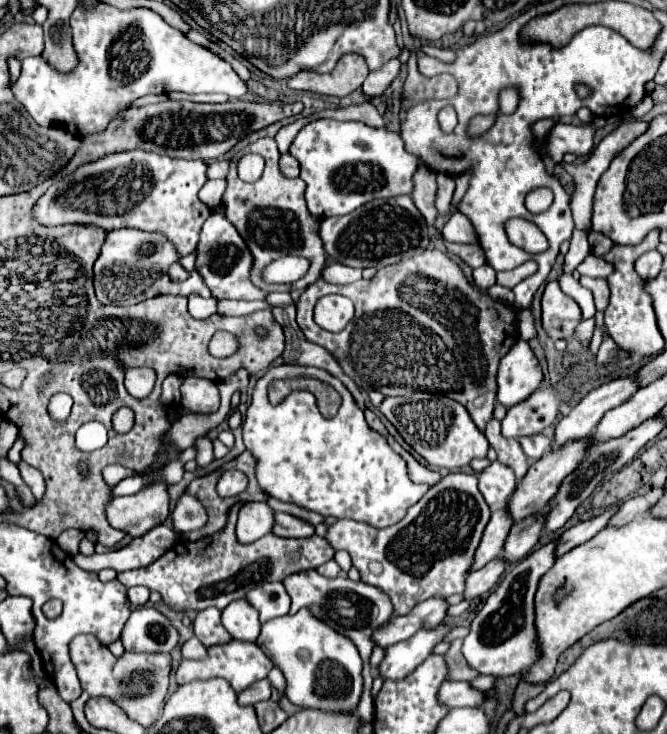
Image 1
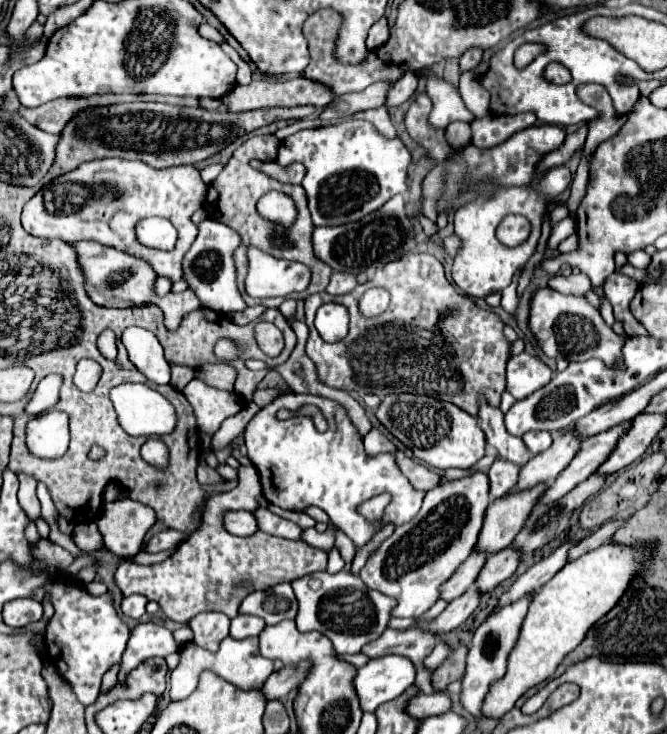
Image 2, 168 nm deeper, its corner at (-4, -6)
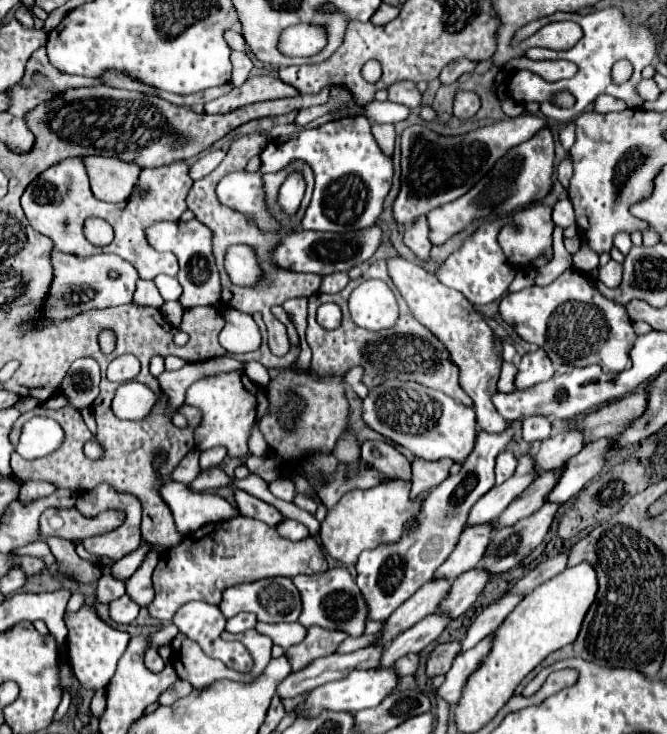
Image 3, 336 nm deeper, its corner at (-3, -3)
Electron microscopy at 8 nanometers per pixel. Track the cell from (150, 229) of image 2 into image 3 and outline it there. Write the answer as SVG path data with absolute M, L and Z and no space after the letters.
M159 221L147 229L147 241L153 249L159 251L171 251L179 259L179 283L183 287L183 295L179 297L179 303L185 309L197 307L197 305L215 305L221 303L221 279L219 269L213 257L213 231L203 225L201 221Z

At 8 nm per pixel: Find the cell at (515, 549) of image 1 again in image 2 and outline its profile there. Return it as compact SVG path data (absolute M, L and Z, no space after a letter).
M504 548L500 550L498 554L492 554L488 556L486 564L482 566L478 578L476 578L476 588L480 590L480 594L486 594L490 590L494 590L502 580L510 578L516 568L518 568L518 560L520 560L520 554L516 548Z

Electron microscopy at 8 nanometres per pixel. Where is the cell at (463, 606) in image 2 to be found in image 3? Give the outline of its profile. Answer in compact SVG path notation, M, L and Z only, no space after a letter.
M435 611L429 617L415 623L411 629L397 635L389 647L385 647L385 659L381 659L381 667L391 667L399 657L407 653L423 651L431 641L435 641L443 629L451 623L451 617L443 611Z

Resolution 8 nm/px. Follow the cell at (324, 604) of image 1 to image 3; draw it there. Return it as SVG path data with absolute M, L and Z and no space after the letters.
M333 567L333 571L317 573L317 575L297 575L293 577L295 587L301 593L303 611L299 615L299 623L309 629L313 625L333 631L343 631L349 637L361 637L365 633L365 623L369 617L369 607L351 577L351 573L345 567Z

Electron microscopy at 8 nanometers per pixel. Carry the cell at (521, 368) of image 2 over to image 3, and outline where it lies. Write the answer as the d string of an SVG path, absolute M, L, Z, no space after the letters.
M537 349L533 353L525 353L517 365L517 375L515 375L515 387L525 389L531 387L533 383L547 381L555 375L555 367L551 359L547 357L545 351Z

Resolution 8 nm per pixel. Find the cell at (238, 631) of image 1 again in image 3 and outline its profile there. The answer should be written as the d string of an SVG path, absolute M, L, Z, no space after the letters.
M241 613L241 615L227 619L227 631L229 633L243 633L243 631L255 629L255 623L257 623L257 617L253 613Z

